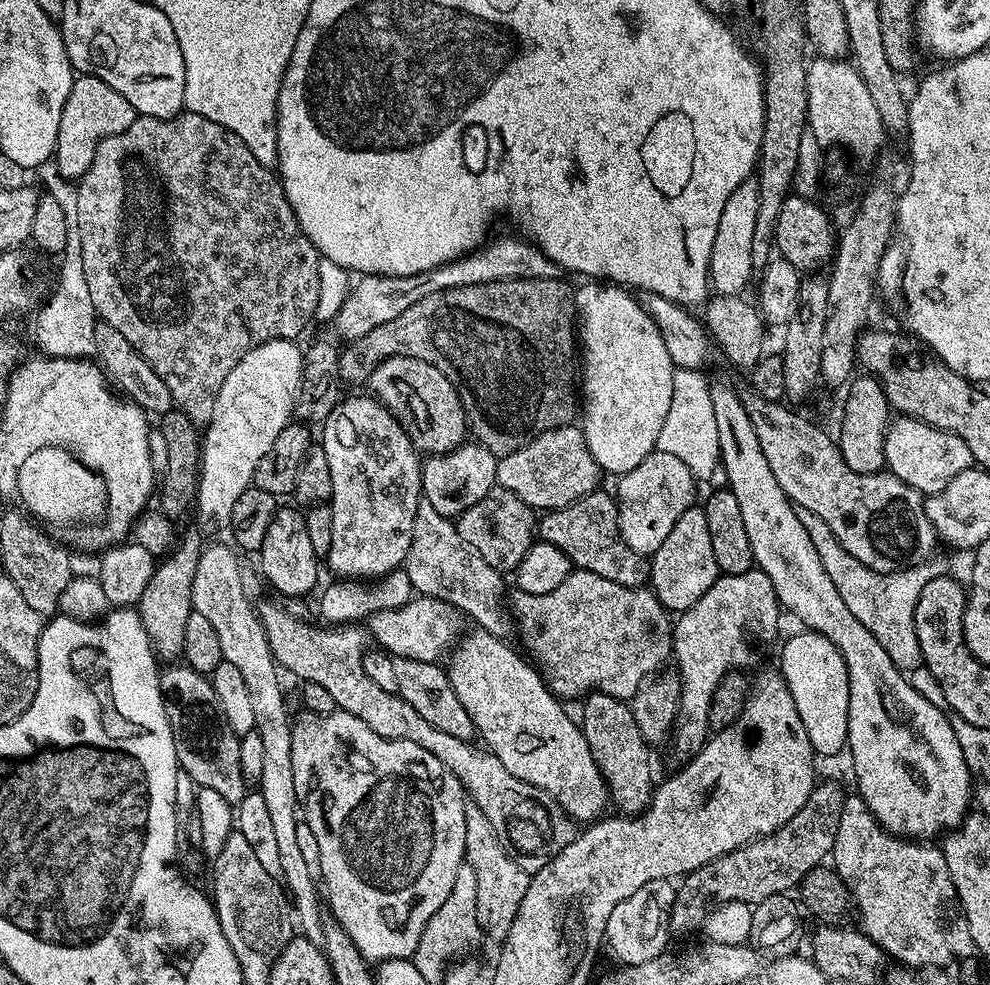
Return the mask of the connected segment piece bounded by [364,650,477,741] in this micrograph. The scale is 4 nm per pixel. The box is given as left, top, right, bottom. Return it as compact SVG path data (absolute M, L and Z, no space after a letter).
M372 650L365 655L364 669L374 682L378 682L378 686L382 686L382 690L410 702L410 706L414 706L414 710L418 710L418 714L422 714L422 718L430 722L430 726L438 726L438 730L467 741L477 735L470 714L466 714L466 706L458 702L458 694L454 694L454 686L450 686L448 673L440 664L418 662L393 656L391 652Z

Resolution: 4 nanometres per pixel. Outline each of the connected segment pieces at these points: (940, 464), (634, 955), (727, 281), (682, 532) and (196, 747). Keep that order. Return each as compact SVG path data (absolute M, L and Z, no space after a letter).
M897 415L889 423L884 444L887 471L921 494L942 490L950 482L950 478L958 478L962 470L973 467L974 464L970 446L966 446L962 438L921 420L915 420L913 416Z
M654 880L646 882L639 890L634 890L630 898L618 902L610 913L610 922L606 922L606 944L621 960L621 965L631 966L650 962L650 958L663 956L669 947L670 925L672 923L672 903L676 897L676 888L672 880Z
M749 182L738 186L726 198L722 218L718 222L718 234L712 247L712 257L708 263L710 284L719 295L739 296L745 290L748 279L754 276L752 271L752 243L754 242L754 222L758 218L760 191L755 183Z
M693 506L674 522L674 530L666 534L662 546L650 557L650 588L669 613L685 612L710 586L714 586L720 567L714 562L714 546L710 542L710 526L703 507Z
M183 662L169 663L166 668L160 672L160 693L164 696L179 771L188 772L197 789L215 790L228 804L239 805L246 791L244 760L240 757L242 740L232 733L230 722L226 722L216 703L211 679Z

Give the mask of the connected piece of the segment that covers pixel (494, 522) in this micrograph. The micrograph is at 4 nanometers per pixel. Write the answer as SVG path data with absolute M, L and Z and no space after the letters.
M497 486L486 494L486 498L482 498L482 502L474 502L470 510L462 513L455 525L466 546L486 558L486 562L490 562L490 566L497 568L500 573L508 574L520 565L522 558L532 549L538 532L538 516L529 504L522 502L522 498Z

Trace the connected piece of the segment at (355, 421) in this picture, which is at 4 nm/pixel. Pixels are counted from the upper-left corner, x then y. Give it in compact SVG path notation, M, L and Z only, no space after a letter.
M371 395L352 396L341 399L339 404L334 406L334 410L330 410L330 414L323 417L324 424L324 441L322 447L326 454L326 463L330 465L330 478L334 481L334 490L332 491L332 513L334 514L334 526L330 534L330 550L326 557L328 568L333 572L333 577L347 578L349 581L368 582L373 578L381 578L403 565L404 560L408 556L410 550L410 542L412 541L412 531L414 530L414 518L416 511L422 499L422 489L420 486L420 469L422 467L422 456L418 451L412 439L405 434L404 428L396 421L395 416L380 403L379 400Z

